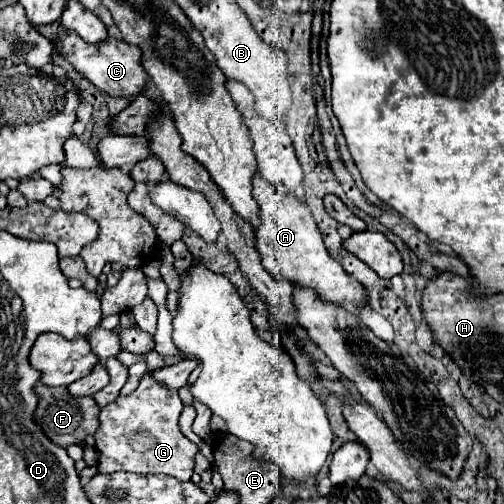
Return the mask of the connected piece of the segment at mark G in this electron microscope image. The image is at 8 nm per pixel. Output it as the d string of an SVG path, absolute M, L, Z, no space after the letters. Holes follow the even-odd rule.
M146 374L130 396L116 398L112 404L104 406L100 412L100 430L96 432L96 450L100 454L98 472L112 474L118 470L126 470L126 472L136 472L136 474L166 474L178 480L190 480L190 476L194 474L194 456L198 452L198 446L190 442L178 428L178 416L182 408L184 404L176 390L172 392L164 388L152 378L152 374ZM136 432L142 432L142 452L134 446L134 440L132 440Z

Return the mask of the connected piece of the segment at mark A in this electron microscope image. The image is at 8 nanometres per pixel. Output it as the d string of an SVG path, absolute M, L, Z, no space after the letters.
M256 172L252 178L252 196L258 202L260 228L256 228L256 250L262 258L262 266L268 272L278 272L286 280L298 286L308 286L320 294L320 298L330 302L356 302L366 306L364 288L344 274L344 268L328 254L322 234L312 220L308 206L294 192L278 192L270 182L260 178Z

